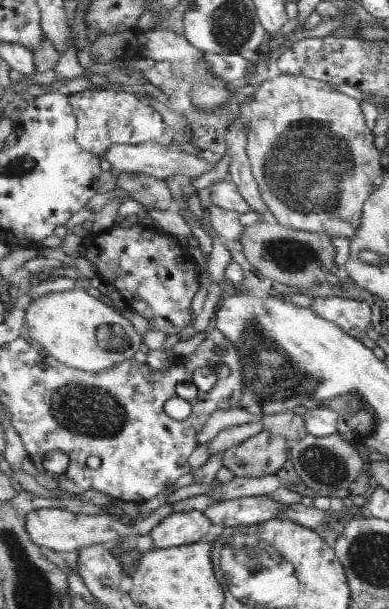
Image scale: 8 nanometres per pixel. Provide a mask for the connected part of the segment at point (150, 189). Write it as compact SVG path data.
M123 172L117 178L117 187L130 193L144 208L165 211L173 209L175 203L166 180L154 179L148 175Z

